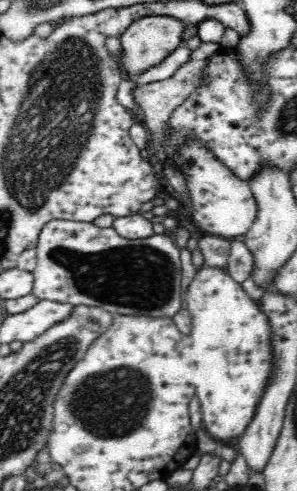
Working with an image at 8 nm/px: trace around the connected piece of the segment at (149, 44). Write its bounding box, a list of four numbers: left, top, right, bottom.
[119,16,193,76]

